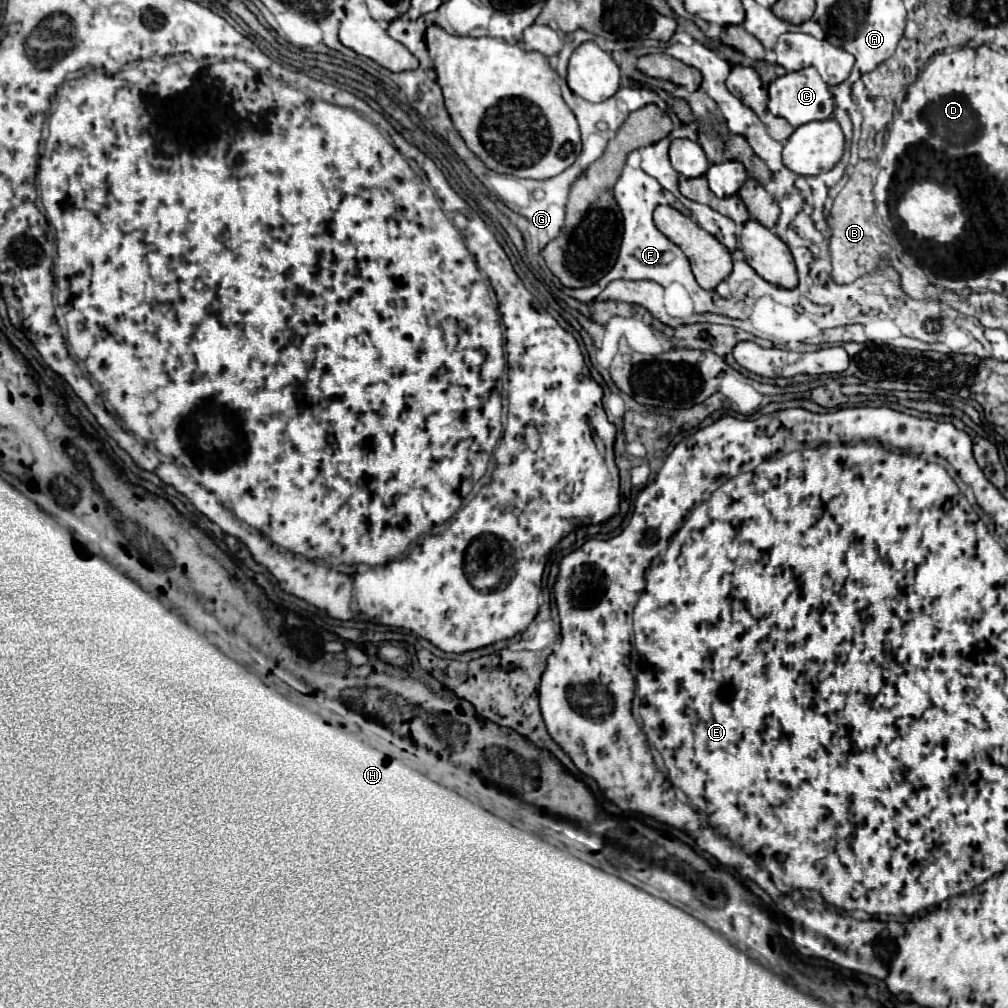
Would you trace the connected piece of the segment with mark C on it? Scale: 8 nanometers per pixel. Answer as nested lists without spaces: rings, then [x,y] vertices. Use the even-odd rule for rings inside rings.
[[[802,68],[798,72],[776,78],[768,86],[768,96],[768,110],[775,116],[786,118],[794,128],[814,120],[828,120],[834,110],[834,98],[826,82],[818,76],[818,72],[814,72],[814,68]]]

